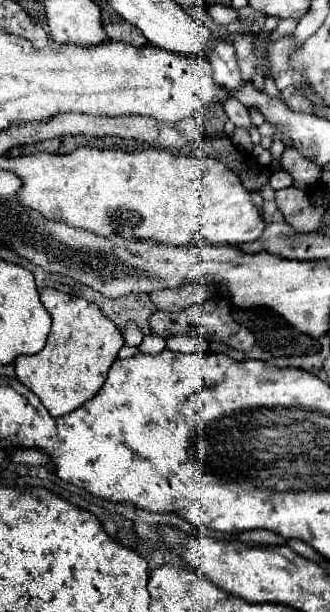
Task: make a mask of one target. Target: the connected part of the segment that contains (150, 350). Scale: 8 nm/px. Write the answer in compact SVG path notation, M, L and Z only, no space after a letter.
M148 334L138 348L144 354L160 354L166 348L166 340L162 336L158 336L158 334Z

